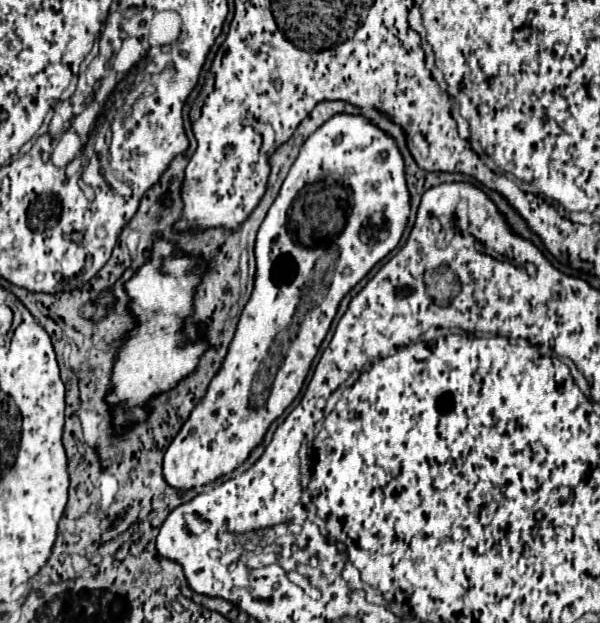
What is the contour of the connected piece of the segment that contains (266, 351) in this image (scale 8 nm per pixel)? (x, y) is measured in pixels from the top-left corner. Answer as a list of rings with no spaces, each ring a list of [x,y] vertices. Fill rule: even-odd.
[[[334,114],[310,134],[258,230],[254,292],[240,316],[226,360],[204,400],[166,450],[164,480],[172,488],[186,492],[212,484],[232,474],[262,444],[270,424],[300,394],[338,304],[398,246],[408,216],[406,166],[392,136],[362,114]],[[332,172],[346,186],[336,182]],[[288,206],[292,206],[290,216]],[[288,232],[298,242],[292,242]]]

